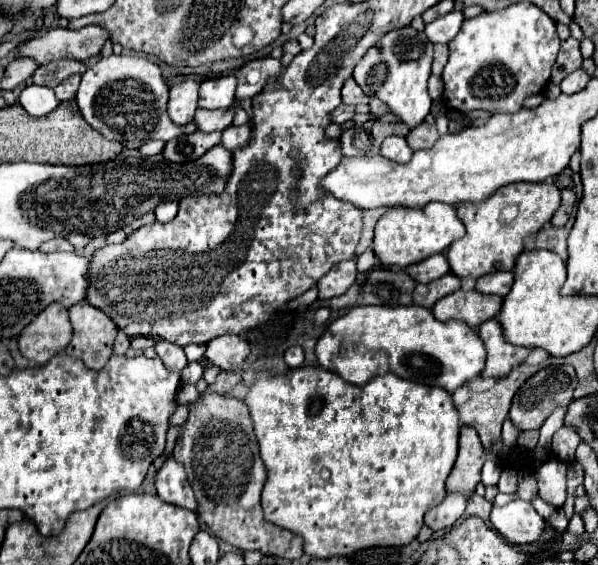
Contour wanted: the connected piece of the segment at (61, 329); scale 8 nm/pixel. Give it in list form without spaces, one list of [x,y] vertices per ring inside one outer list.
[[[54,302],[22,330],[18,348],[24,358],[42,366],[70,344],[70,336],[72,326],[68,320],[68,310]]]

